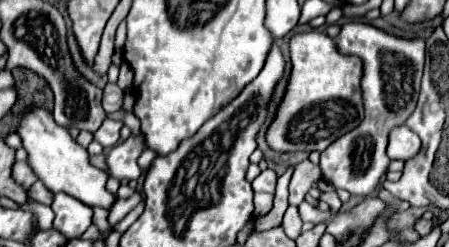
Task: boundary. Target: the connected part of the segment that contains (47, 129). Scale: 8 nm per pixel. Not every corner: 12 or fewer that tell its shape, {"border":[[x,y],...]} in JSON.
{"border":[[48,110],[22,114],[28,166],[54,194],[108,210],[108,174]]}

